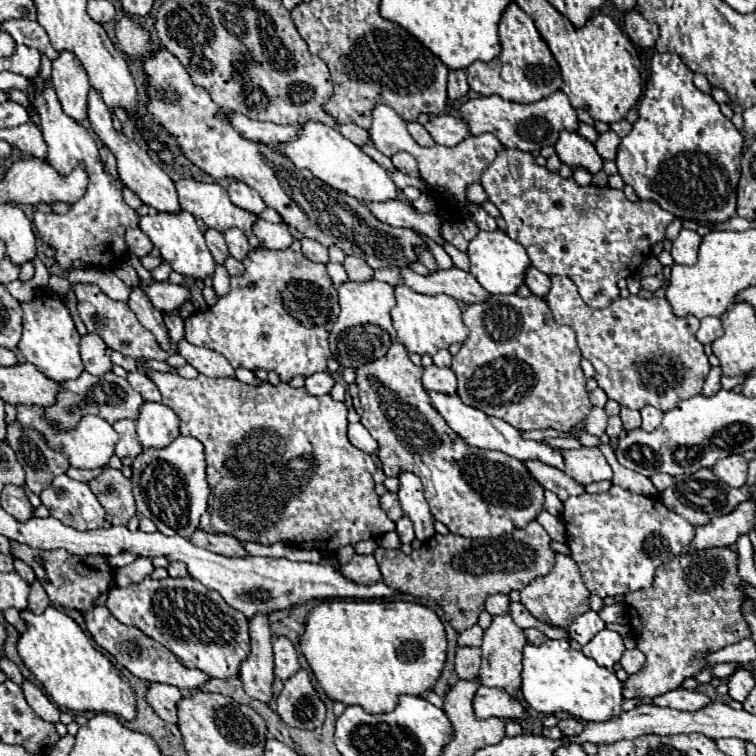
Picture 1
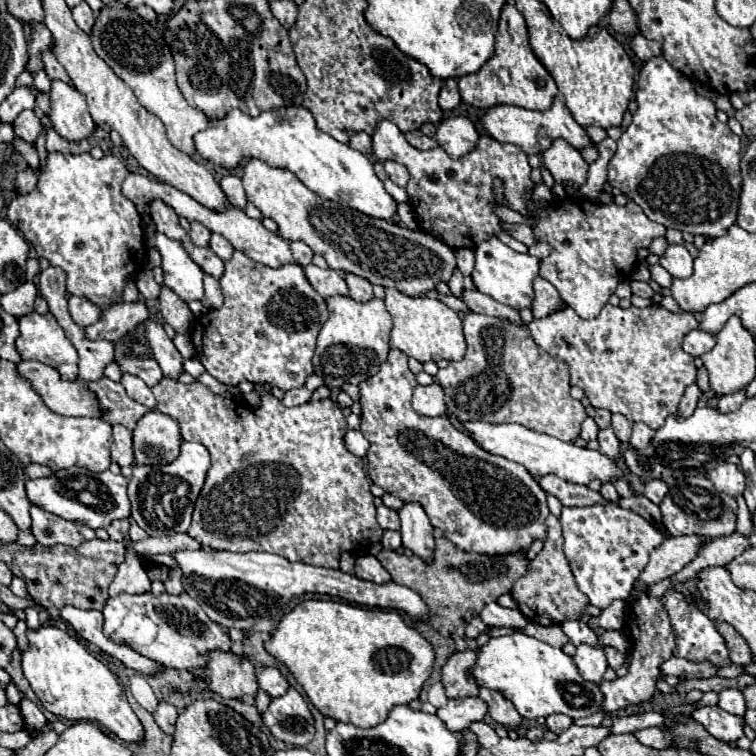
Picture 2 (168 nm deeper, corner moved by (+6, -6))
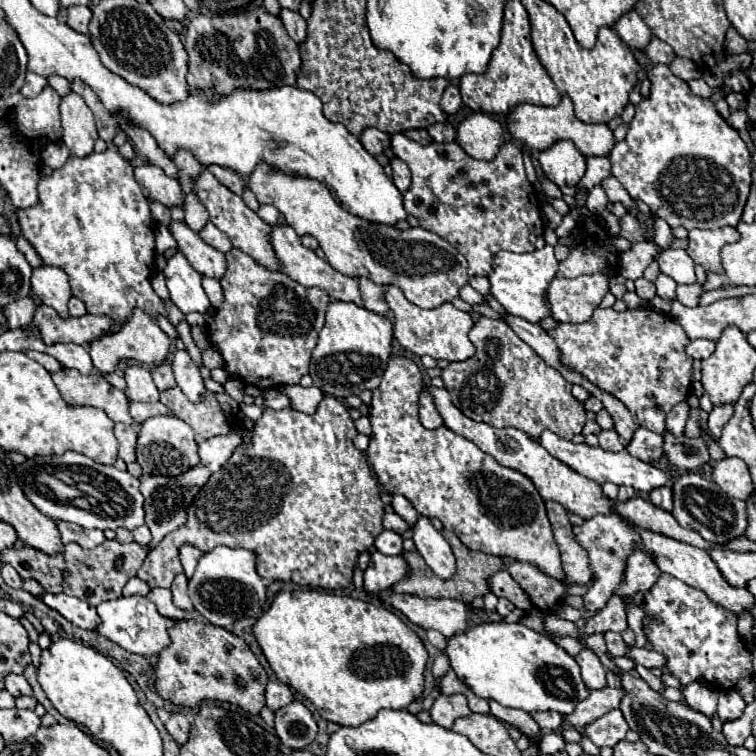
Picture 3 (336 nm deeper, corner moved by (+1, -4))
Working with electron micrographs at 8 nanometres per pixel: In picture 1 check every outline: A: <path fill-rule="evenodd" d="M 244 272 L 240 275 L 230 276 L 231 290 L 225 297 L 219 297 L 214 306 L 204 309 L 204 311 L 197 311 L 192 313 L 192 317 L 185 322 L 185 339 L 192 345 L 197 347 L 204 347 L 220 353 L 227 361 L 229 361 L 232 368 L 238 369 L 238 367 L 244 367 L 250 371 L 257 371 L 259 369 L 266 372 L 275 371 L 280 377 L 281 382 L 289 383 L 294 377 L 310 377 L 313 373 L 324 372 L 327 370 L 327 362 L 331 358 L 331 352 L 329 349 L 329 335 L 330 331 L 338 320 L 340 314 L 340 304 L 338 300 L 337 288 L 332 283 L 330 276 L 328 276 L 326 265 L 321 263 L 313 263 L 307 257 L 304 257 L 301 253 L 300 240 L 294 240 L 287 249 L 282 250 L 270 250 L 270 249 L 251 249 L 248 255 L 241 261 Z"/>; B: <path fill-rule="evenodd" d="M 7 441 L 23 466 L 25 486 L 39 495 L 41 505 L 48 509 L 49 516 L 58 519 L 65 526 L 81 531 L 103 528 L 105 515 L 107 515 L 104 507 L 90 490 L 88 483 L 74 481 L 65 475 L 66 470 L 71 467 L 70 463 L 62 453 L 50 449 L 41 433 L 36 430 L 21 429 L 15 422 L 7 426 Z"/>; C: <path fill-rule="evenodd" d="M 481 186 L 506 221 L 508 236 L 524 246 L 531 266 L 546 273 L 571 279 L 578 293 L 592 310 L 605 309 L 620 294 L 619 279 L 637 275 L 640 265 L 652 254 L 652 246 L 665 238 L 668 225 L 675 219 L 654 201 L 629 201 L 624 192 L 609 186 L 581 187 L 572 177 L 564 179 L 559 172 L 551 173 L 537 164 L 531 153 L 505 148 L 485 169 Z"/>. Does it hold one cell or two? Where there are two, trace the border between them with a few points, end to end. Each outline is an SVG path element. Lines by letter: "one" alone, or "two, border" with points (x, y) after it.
A: one
B: two, border (64, 474), (58, 474), (39, 493), (39, 496)
C: one

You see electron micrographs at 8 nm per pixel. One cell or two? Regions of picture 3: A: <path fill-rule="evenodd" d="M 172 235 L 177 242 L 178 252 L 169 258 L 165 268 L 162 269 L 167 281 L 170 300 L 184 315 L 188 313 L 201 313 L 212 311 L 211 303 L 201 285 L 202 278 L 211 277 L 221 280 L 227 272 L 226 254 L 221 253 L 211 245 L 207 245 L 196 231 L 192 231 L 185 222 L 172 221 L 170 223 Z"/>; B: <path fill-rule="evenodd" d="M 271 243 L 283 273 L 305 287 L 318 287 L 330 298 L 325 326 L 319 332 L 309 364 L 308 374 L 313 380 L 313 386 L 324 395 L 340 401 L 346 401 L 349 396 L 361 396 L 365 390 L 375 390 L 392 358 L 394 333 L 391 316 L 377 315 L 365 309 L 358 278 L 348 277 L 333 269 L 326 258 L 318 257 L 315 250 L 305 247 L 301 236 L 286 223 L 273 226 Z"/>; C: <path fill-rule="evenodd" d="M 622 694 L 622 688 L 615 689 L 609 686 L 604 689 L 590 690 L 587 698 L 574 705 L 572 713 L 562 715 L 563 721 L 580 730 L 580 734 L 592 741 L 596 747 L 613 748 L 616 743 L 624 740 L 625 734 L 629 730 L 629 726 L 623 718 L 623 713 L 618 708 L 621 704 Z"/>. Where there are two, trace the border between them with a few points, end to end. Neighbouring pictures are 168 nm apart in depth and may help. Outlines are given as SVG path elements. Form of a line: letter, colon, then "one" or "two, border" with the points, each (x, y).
A: two, border (178, 251), (189, 264), (202, 277)
B: two, border (330, 300), (345, 300), (359, 306), (364, 306)
C: two, border (618, 708), (611, 708), (591, 720), (580, 730)

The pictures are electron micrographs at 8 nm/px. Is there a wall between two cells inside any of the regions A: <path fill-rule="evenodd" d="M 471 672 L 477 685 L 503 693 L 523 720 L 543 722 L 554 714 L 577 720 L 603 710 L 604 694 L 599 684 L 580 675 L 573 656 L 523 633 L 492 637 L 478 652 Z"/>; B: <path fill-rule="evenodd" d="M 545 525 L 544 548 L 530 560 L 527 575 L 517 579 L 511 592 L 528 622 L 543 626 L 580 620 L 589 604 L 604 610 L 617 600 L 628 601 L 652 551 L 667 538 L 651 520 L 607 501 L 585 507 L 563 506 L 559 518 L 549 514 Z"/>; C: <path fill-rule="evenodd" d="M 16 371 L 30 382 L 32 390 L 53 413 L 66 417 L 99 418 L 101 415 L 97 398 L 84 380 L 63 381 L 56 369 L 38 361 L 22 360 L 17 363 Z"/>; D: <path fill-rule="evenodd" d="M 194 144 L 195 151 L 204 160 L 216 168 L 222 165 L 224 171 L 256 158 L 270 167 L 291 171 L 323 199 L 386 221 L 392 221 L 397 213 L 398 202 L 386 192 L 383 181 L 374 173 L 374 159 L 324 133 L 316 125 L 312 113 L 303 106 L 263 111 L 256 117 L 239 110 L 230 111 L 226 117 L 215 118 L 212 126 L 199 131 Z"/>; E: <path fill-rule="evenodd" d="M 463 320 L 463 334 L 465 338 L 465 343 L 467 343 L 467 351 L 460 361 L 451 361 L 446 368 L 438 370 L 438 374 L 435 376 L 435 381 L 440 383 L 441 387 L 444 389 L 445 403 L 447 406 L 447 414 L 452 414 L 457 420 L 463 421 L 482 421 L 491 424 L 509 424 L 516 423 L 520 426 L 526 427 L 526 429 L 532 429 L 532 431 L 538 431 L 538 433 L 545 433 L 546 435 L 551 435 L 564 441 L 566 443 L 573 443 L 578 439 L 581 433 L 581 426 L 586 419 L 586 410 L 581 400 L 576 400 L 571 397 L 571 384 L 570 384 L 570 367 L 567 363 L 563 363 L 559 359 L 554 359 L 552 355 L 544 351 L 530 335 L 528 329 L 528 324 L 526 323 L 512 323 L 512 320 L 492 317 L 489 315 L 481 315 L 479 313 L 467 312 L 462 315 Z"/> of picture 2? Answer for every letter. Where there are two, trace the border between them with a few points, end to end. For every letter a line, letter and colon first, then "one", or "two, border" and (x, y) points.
A: one
B: two, border (559, 518), (563, 539), (562, 550), (567, 559), (575, 585), (589, 603)
C: one
D: one
E: one

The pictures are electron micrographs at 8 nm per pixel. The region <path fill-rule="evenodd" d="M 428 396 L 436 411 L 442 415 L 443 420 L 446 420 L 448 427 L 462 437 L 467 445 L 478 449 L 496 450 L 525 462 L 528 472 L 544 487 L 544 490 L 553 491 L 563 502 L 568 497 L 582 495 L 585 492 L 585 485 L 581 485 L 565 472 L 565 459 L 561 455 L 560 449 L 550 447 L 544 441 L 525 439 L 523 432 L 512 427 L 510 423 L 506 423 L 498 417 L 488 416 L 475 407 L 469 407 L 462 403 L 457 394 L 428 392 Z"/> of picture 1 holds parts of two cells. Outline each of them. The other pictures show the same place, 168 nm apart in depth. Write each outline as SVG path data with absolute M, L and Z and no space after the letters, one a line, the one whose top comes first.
M428 392L428 396L436 411L442 415L443 420L446 420L448 427L457 433L459 437L462 437L467 445L478 449L496 450L506 453L506 456L514 457L514 459L519 459L522 462L540 461L545 463L545 465L557 467L557 469L565 471L565 459L561 455L560 449L550 447L544 441L525 439L523 432L512 427L510 423L506 423L506 421L498 419L498 417L488 416L486 413L475 409L475 407L469 407L465 403L462 403L457 394Z
M535 460L525 461L525 464L528 472L544 487L544 490L553 491L563 502L568 497L582 495L585 492L585 485L581 485L557 467L545 465L545 463Z

